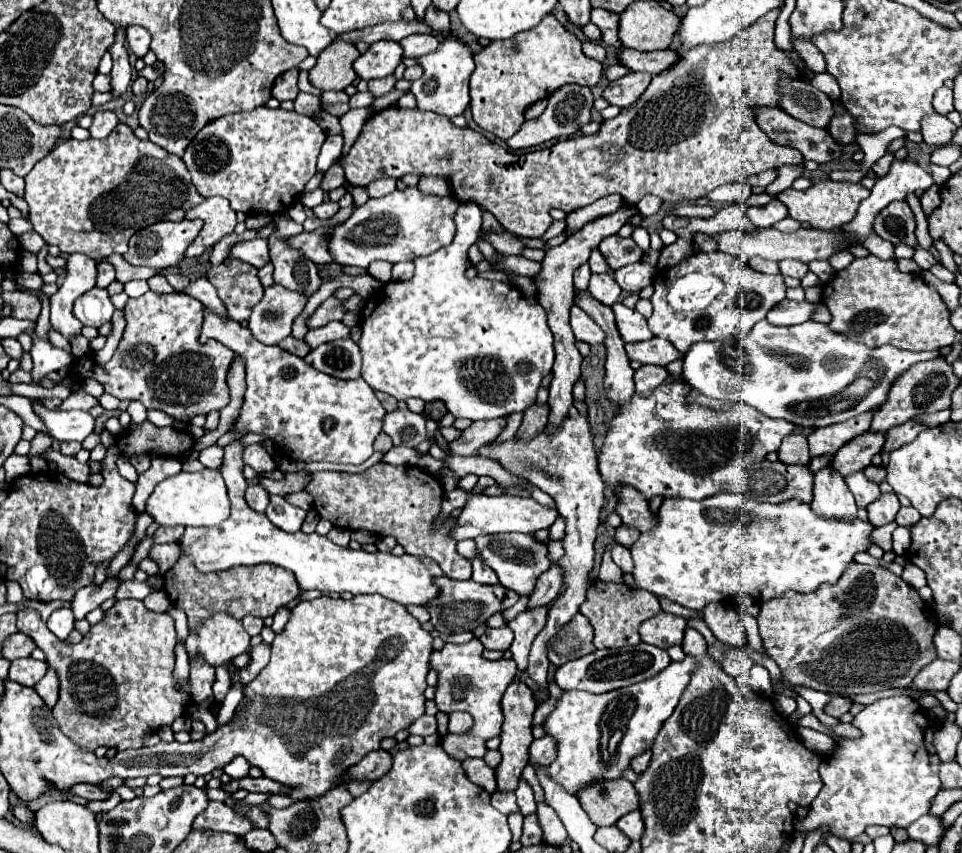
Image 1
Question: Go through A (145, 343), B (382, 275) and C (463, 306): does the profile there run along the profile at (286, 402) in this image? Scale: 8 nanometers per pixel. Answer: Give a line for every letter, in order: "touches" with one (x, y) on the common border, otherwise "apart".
A: touches (213, 338)
B: apart
C: touches (368, 384)

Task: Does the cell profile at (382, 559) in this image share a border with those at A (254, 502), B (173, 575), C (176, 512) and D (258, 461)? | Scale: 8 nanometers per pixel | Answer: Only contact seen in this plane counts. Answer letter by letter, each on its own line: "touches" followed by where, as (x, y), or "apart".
A: touches (248, 504)
B: touches (242, 565)
C: touches (229, 506)
D: touches (241, 456)

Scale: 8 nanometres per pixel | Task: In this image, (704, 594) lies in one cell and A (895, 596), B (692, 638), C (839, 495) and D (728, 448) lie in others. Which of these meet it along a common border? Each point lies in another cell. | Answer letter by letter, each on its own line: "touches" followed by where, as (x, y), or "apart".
A: touches (810, 591)
B: apart
C: touches (829, 520)
D: touches (694, 499)

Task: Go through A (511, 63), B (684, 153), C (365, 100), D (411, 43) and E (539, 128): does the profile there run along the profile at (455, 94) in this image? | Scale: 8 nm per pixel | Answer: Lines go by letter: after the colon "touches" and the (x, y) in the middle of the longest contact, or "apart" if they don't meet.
A: touches (469, 80)
B: touches (433, 112)
C: apart
D: touches (429, 52)
E: apart

